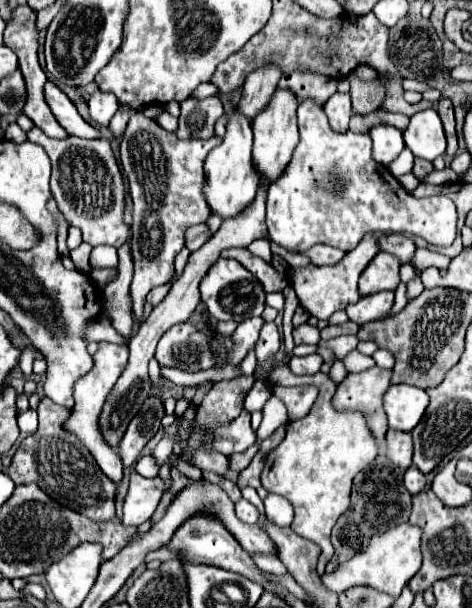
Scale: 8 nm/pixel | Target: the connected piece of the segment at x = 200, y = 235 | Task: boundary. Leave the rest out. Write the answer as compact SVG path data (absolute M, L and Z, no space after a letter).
M201 223L201 225L189 227L185 237L187 237L185 247L187 247L189 251L197 251L197 249L203 247L203 243L207 243L207 241L211 239L211 231L209 231L209 227L207 227L205 223Z

